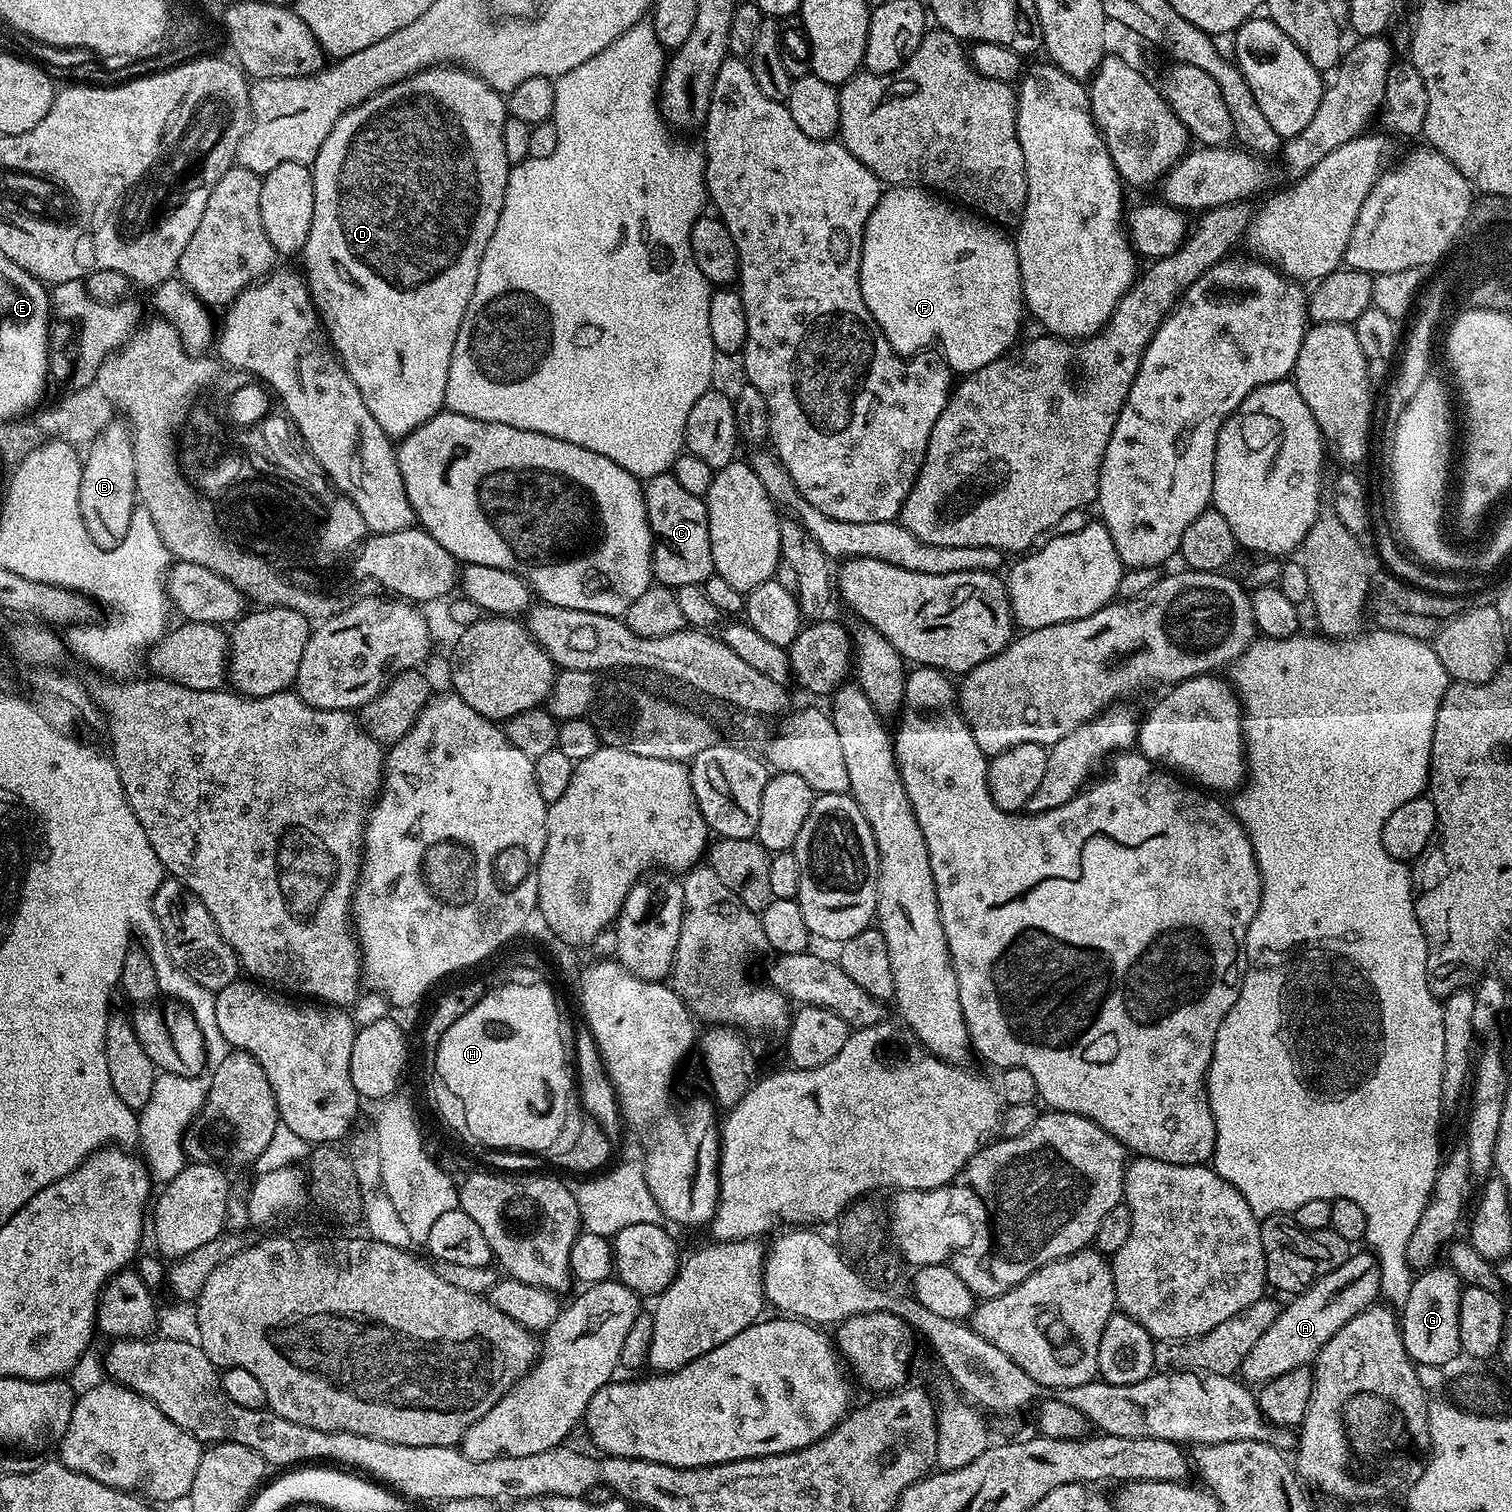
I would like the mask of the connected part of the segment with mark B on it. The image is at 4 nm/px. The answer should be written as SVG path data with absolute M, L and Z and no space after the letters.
M115 418L82 456L84 470L80 483L80 509L82 520L90 538L100 548L116 548L126 538L132 525L132 511L138 506L136 479L134 478L134 446L132 429L123 419Z

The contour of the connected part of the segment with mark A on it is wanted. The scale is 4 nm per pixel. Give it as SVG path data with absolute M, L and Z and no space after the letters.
M1363 1251L1357 1256L1356 1253L1349 1255L1338 1270L1330 1270L1330 1274L1315 1280L1309 1288L1293 1295L1288 1305L1281 1307L1278 1318L1274 1318L1274 1326L1254 1342L1254 1350L1244 1359L1242 1376L1249 1385L1263 1386L1290 1370L1311 1365L1322 1346L1326 1346L1350 1318L1377 1303L1381 1295L1380 1264L1371 1251Z

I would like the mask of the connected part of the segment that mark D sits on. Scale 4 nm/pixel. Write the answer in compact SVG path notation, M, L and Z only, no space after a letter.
M425 68L423 72L399 80L342 114L330 134L326 134L326 142L322 142L310 165L314 182L314 222L310 226L310 238L306 238L302 253L302 272L308 281L308 293L312 296L312 304L320 315L320 322L336 355L350 374L354 386L358 386L362 402L366 402L366 410L374 414L374 422L382 426L389 438L409 436L415 428L434 418L445 407L444 395L454 342L458 338L466 306L470 306L474 286L478 282L478 266L482 262L482 254L494 234L494 226L498 226L498 214L502 214L504 191L508 185L510 165L502 143L502 126L510 112L509 109L504 109L504 100L501 93L495 92L483 78L475 76L466 68Z

